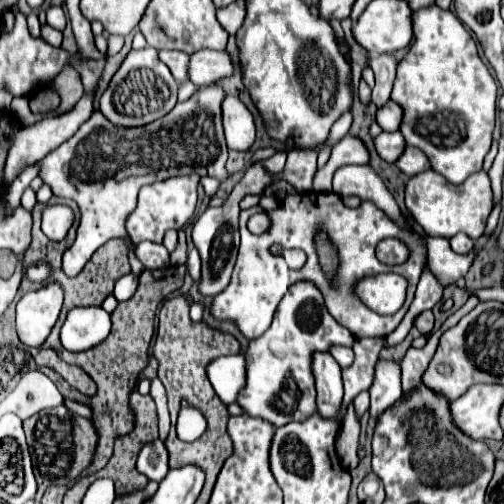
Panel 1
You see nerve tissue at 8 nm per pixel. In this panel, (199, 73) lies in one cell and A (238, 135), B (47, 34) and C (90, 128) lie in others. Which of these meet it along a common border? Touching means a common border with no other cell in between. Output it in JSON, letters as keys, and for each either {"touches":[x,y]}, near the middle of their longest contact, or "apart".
{"A":"apart","B":"apart","C":{"touches":[209,85]}}

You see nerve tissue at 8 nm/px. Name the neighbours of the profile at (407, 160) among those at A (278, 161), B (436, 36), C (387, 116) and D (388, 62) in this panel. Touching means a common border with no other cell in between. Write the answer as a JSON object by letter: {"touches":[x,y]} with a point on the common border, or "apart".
{"A":"apart","B":{"touches":[421,152]},"C":"apart","D":"apart"}

